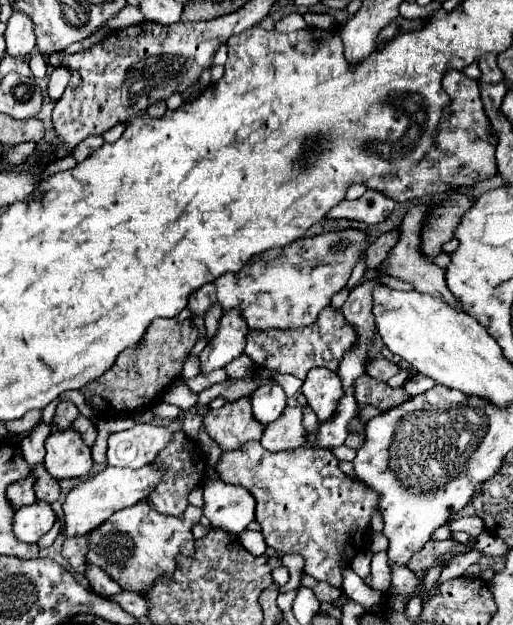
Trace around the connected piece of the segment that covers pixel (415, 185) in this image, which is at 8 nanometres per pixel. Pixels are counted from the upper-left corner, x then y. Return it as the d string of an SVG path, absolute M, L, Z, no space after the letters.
M451 70L449 74L445 74L443 86L451 96L451 104L445 108L445 114L441 116L441 122L437 126L437 138L433 150L429 150L429 154L425 154L425 158L409 172L383 176L383 178L369 178L365 186L373 190L381 190L395 202L407 202L431 194L445 194L461 186L473 186L495 174L497 138L493 136L491 122L483 112L483 102L479 96L477 82L467 78L463 72Z

